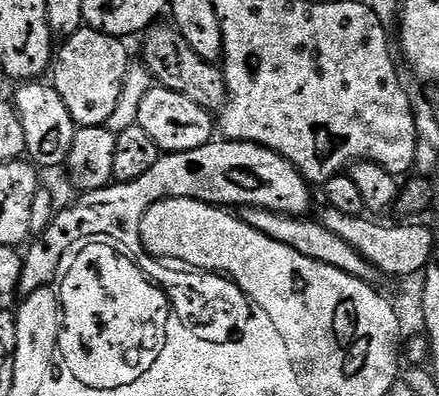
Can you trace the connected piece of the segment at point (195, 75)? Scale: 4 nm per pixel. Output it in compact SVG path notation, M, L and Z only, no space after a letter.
M152 24L143 31L141 61L158 85L169 88L181 96L189 96L193 104L201 104L212 112L222 111L227 104L227 81L222 69L214 61L207 61L185 42L185 37L174 25Z

